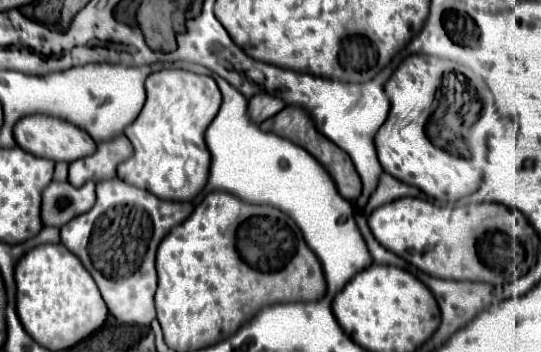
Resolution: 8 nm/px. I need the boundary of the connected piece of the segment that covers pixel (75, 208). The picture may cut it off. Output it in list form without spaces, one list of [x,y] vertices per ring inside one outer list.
[[[53,180],[43,190],[41,200],[41,222],[43,226],[61,228],[75,216],[87,212],[95,204],[95,182],[87,182],[81,188],[69,182]]]

